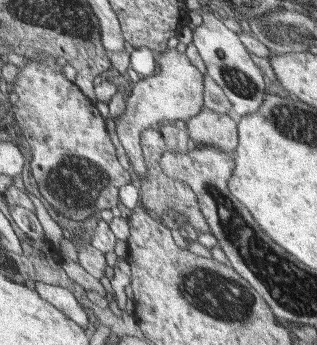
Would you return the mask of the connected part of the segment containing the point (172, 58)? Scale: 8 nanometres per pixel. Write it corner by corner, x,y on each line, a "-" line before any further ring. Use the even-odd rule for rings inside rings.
168,48
163,53
156,54
158,69
153,76
144,77
134,86
131,94
126,100
126,110
119,117
119,126
115,127
115,133
122,143
129,163
136,175
146,174
146,162
143,153
143,141
141,135
155,125
164,122
187,121
201,113
204,108
203,97
205,97
204,73
189,61
189,57
180,53
176,48

